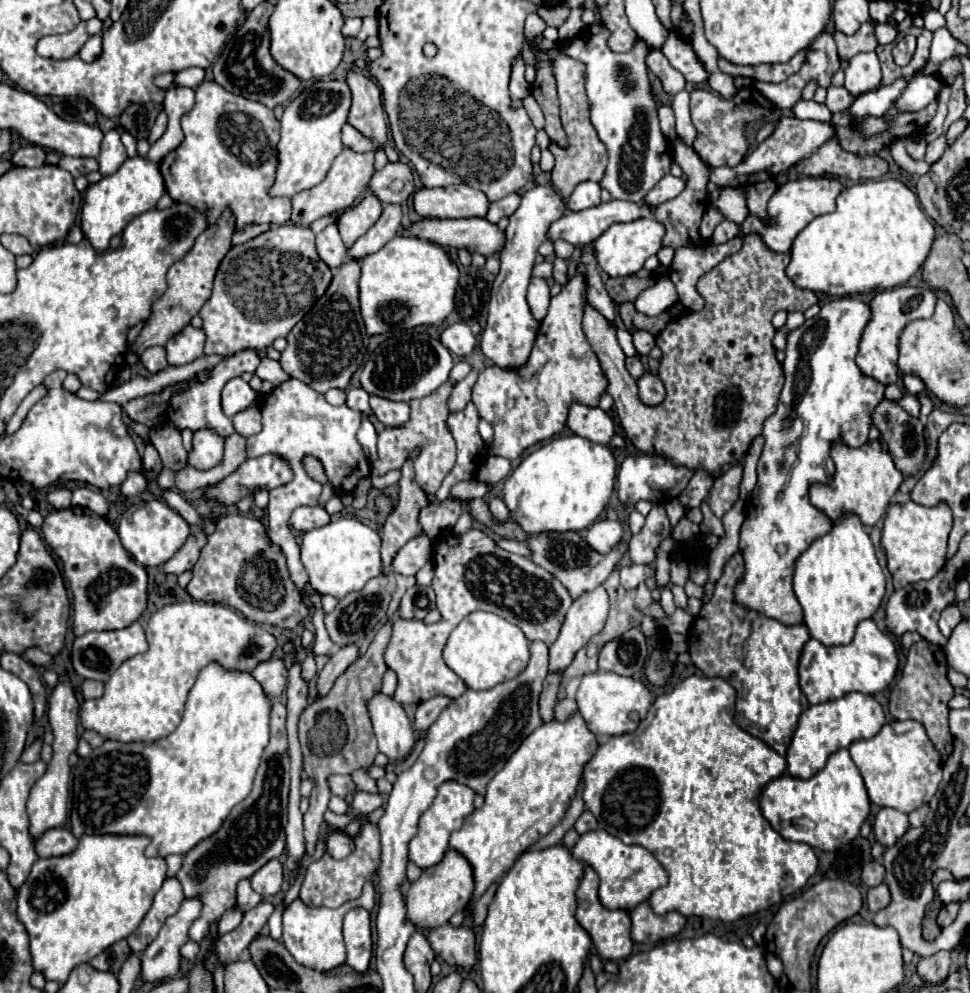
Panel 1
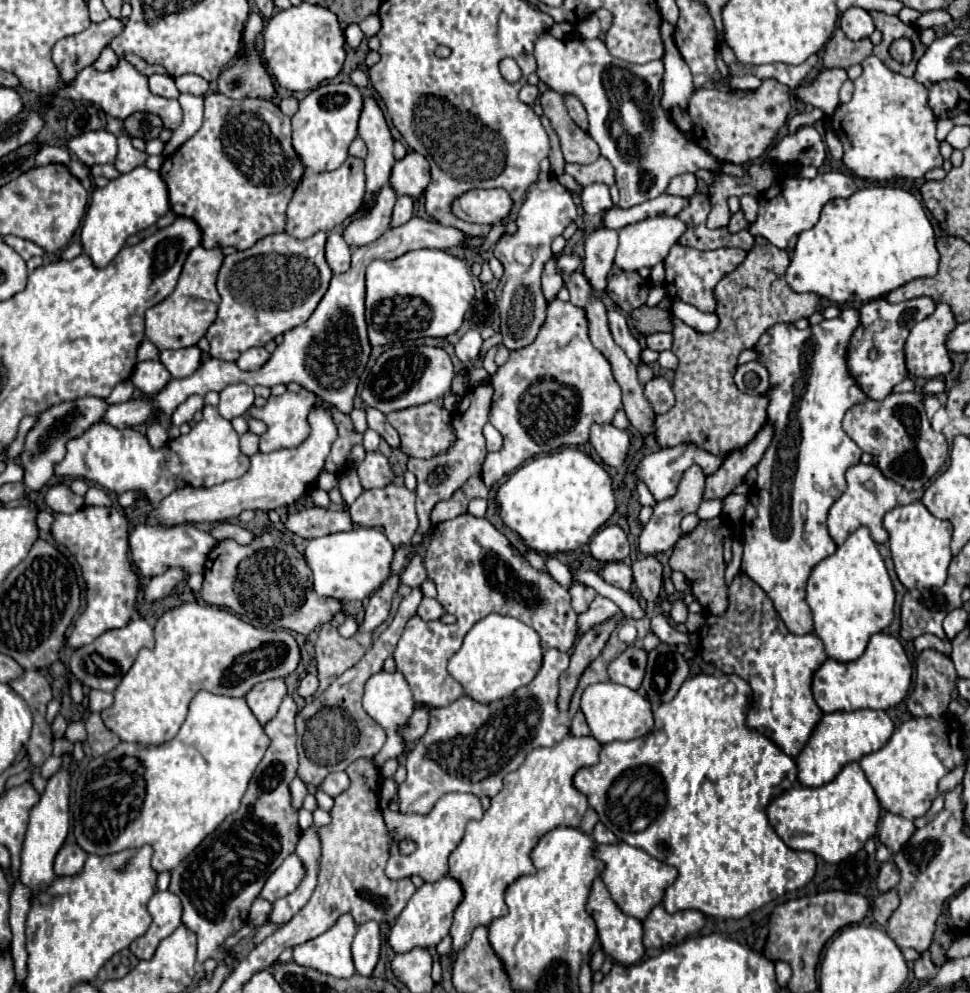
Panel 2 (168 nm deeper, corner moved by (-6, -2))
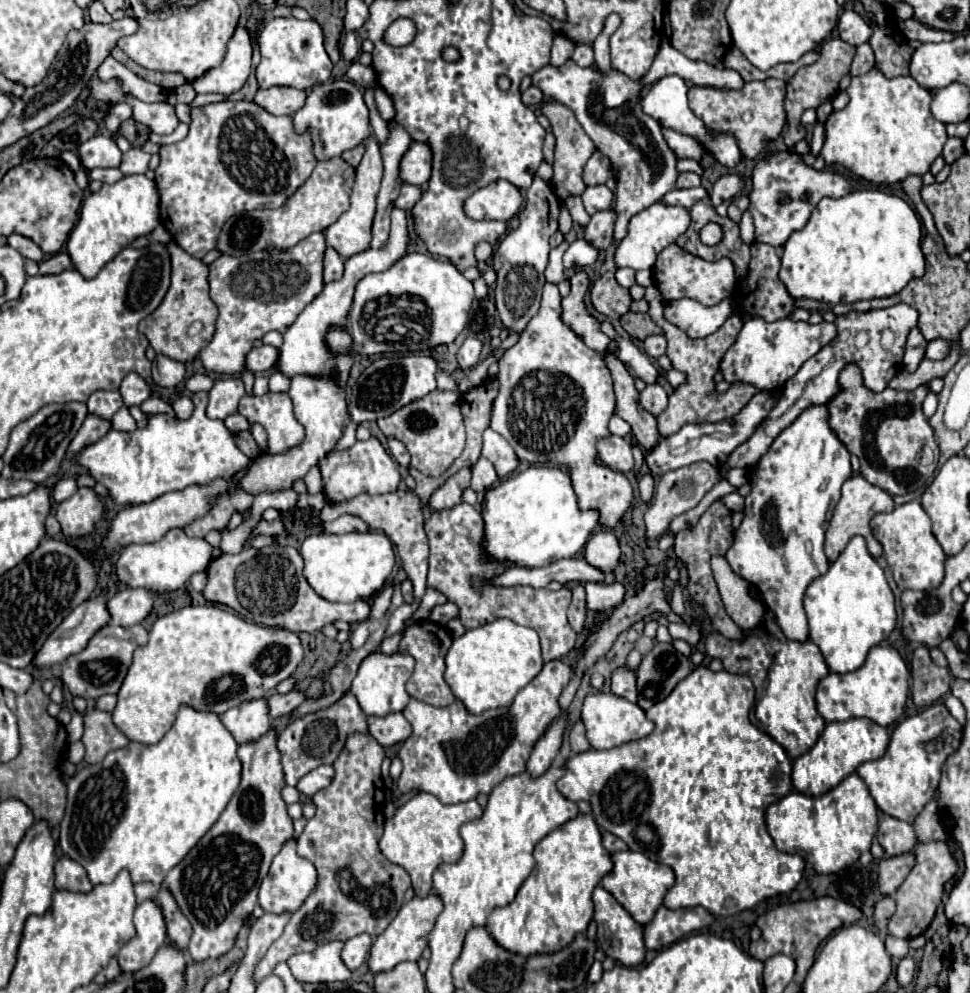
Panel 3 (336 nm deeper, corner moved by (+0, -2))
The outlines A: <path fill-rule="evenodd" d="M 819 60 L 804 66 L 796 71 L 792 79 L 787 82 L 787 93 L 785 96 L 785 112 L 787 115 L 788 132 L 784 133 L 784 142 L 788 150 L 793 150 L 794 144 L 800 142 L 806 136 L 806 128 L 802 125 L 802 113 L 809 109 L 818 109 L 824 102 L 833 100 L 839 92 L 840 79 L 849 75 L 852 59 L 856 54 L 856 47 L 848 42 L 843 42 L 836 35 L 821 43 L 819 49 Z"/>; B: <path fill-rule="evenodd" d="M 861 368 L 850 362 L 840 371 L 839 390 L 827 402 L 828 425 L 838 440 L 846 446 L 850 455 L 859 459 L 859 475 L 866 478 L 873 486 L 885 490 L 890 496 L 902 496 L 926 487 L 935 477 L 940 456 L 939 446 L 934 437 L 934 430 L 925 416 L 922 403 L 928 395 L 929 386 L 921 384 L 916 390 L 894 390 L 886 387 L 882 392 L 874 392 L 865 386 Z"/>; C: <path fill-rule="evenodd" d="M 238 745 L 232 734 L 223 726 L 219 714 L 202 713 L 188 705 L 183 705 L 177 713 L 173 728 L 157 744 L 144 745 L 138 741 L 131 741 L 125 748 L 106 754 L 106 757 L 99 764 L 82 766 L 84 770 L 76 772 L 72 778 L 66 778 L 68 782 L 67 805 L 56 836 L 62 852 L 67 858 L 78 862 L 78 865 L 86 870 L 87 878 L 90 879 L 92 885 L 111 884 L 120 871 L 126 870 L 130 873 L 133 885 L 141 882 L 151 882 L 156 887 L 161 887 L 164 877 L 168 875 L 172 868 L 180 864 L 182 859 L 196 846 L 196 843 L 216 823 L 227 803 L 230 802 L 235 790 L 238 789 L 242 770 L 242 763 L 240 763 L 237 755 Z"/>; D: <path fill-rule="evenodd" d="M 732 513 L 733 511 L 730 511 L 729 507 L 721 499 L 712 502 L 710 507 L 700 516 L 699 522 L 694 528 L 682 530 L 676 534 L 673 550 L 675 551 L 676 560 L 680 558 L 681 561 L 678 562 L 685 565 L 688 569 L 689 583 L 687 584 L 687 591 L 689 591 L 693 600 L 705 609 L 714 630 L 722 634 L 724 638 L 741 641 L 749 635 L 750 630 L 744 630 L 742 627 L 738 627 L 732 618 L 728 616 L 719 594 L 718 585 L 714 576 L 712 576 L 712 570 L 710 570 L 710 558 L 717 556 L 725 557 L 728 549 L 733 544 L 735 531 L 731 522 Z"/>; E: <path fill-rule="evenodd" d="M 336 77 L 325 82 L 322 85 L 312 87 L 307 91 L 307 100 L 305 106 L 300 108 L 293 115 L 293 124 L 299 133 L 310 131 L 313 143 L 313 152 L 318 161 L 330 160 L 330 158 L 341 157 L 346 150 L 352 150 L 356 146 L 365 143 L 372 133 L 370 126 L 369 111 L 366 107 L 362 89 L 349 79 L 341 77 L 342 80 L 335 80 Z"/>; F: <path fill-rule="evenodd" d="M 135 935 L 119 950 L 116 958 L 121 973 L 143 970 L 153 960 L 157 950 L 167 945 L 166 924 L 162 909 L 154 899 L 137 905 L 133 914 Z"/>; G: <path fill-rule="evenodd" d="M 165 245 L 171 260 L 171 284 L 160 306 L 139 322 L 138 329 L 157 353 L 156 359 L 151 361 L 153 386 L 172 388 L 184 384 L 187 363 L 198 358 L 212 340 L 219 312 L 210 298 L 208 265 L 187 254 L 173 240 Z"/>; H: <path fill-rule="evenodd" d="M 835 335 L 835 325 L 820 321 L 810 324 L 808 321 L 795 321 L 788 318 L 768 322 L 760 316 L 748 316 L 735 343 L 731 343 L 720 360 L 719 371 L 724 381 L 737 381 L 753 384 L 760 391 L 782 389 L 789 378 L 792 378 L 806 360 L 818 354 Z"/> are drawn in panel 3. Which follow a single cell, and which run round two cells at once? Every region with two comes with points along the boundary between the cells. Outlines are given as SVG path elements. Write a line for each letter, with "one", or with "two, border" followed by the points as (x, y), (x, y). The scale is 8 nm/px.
A: one
B: one
C: one
D: one
E: one
F: one
G: two, border (157, 354), (163, 353), (186, 365)
H: one

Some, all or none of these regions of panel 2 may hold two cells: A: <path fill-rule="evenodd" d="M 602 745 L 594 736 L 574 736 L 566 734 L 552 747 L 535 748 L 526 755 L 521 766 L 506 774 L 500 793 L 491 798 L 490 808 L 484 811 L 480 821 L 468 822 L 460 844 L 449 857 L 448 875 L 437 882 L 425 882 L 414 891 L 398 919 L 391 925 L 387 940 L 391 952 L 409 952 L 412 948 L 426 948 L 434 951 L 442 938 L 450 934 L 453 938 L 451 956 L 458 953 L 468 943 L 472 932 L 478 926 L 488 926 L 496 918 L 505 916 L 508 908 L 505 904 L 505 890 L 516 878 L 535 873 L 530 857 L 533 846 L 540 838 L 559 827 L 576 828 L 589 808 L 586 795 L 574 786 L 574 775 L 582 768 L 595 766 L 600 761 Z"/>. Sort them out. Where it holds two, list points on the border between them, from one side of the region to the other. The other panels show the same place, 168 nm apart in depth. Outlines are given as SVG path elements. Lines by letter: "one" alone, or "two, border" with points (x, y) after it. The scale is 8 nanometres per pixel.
A: two, border (448, 875), (451, 875), (463, 890), (463, 896), (453, 910), (449, 933)

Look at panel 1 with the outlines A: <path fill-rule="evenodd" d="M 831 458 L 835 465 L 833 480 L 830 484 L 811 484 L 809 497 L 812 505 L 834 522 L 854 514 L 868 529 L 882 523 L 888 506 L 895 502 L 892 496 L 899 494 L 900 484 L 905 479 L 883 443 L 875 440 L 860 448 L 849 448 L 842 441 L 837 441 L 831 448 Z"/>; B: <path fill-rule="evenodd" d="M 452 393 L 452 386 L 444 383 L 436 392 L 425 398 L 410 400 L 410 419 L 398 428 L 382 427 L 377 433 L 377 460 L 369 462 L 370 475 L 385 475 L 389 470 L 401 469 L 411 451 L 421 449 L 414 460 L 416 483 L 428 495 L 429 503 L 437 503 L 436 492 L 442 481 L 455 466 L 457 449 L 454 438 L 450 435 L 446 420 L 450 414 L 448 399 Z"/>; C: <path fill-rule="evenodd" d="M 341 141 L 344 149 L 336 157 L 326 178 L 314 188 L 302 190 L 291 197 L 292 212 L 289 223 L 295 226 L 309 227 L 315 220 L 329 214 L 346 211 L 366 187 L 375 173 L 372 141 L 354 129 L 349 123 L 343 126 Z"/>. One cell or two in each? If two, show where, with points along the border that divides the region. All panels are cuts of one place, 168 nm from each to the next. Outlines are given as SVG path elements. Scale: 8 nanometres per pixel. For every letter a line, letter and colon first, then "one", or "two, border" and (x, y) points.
A: one
B: one
C: two, border (344, 147), (349, 147), (358, 152), (372, 151)

